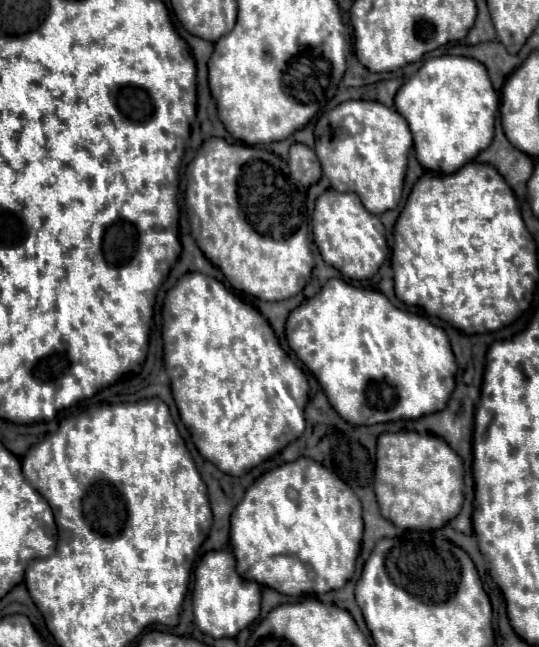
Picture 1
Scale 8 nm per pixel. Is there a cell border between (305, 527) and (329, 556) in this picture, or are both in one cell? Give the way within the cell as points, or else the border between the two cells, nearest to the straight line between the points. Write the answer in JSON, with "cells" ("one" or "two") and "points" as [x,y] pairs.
{"cells":"one","points":[[317,545]]}

